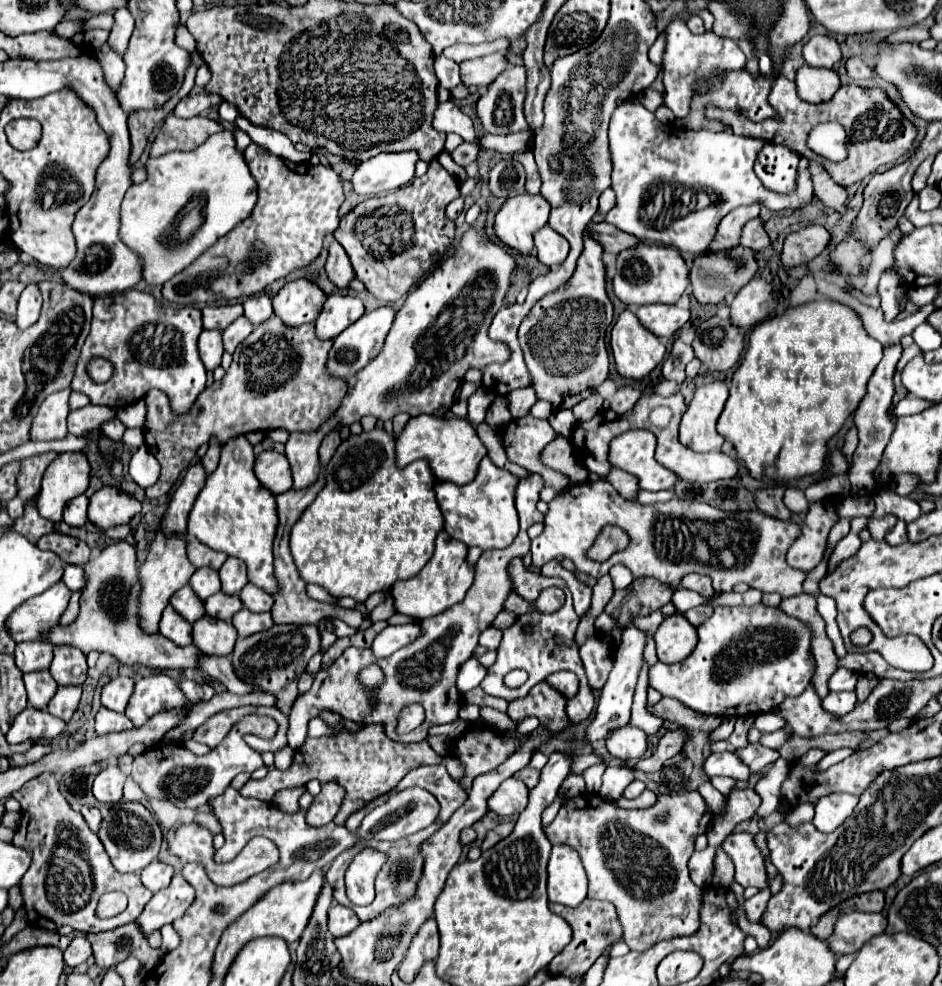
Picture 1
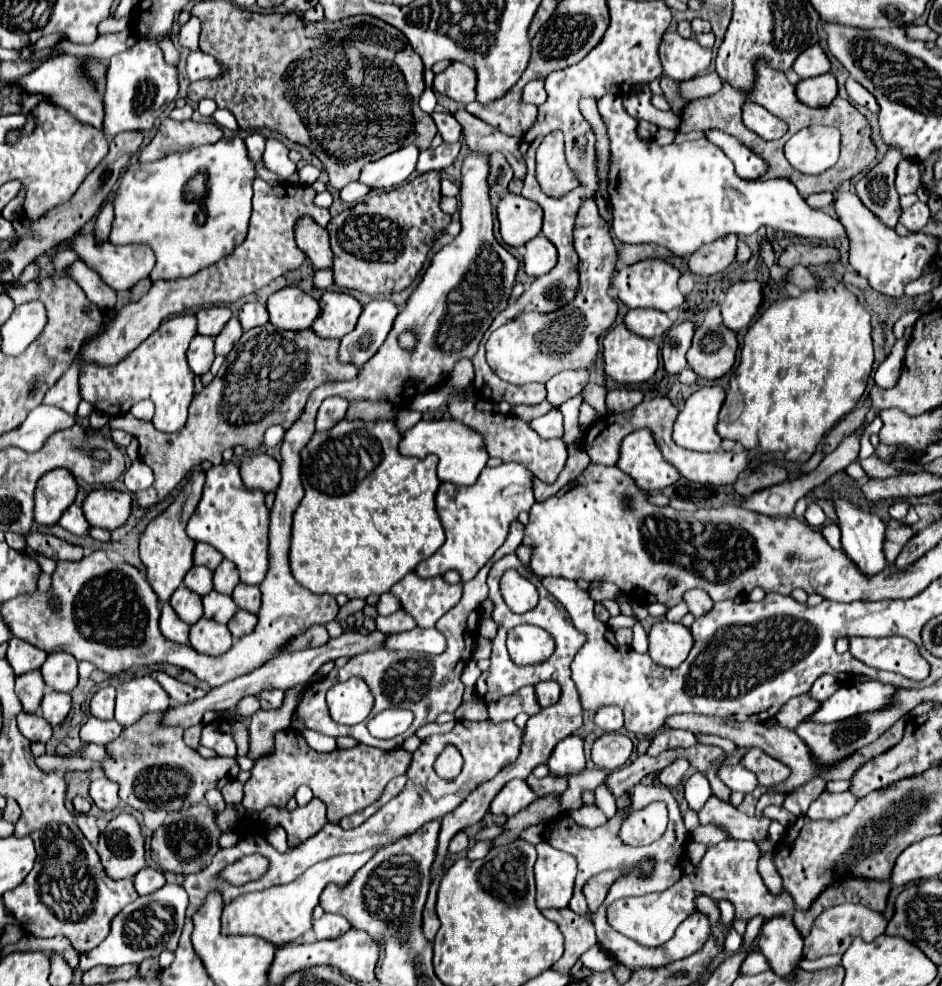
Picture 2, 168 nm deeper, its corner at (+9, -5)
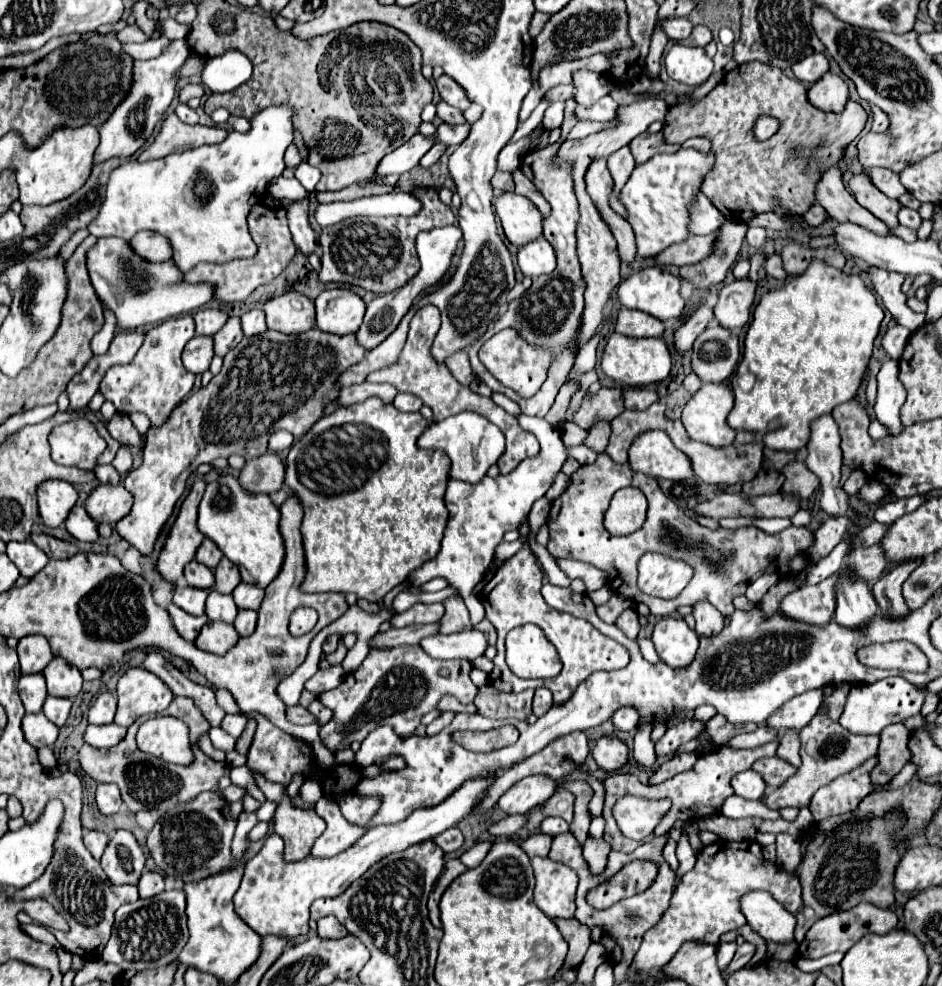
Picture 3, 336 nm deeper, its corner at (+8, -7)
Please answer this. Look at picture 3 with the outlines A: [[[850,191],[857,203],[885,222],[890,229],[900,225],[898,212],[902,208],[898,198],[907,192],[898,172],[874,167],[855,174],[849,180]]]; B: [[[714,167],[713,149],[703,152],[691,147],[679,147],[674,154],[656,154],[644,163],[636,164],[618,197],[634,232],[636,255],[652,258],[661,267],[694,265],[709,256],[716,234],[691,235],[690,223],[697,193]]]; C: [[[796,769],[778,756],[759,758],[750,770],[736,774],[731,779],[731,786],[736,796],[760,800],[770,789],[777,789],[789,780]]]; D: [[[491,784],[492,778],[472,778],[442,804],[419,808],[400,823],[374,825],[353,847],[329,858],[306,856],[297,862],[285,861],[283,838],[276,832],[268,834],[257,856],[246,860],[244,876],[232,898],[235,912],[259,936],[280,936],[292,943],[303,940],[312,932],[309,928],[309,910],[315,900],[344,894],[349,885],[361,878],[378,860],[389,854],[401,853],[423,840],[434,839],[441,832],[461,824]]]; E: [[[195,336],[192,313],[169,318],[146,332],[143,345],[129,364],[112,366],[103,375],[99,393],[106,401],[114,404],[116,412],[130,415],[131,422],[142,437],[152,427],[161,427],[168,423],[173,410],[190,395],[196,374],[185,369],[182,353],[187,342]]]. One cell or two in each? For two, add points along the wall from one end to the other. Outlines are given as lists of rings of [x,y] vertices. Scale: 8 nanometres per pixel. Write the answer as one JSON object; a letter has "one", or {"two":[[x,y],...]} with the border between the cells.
{"A":{"two":[[867,170],[873,182],[886,195],[896,199]]},"B":{"two":[[690,234],[683,242],[672,243],[651,257]]},"C":{"two":[[751,769],[762,778],[769,789]]},"D":"one","E":{"two":[[129,414],[141,411],[148,418],[152,426]]}}

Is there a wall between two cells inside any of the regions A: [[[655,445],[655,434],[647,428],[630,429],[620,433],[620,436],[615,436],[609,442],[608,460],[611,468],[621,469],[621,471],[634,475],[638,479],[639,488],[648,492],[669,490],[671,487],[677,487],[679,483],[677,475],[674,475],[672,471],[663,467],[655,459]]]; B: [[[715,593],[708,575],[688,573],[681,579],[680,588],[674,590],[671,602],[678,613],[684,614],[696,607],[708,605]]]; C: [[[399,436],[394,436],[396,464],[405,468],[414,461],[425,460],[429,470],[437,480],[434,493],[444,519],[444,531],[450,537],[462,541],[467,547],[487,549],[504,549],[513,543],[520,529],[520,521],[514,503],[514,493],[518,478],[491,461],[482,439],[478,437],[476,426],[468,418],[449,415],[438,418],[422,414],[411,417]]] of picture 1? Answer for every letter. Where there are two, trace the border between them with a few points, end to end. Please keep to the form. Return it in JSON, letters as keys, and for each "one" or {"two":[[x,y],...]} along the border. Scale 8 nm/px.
{"A":"one","B":{"two":[[680,588],[689,588],[702,595],[710,596]]},"C":{"two":[[486,453],[478,462],[474,477],[465,484],[437,481]]}}

